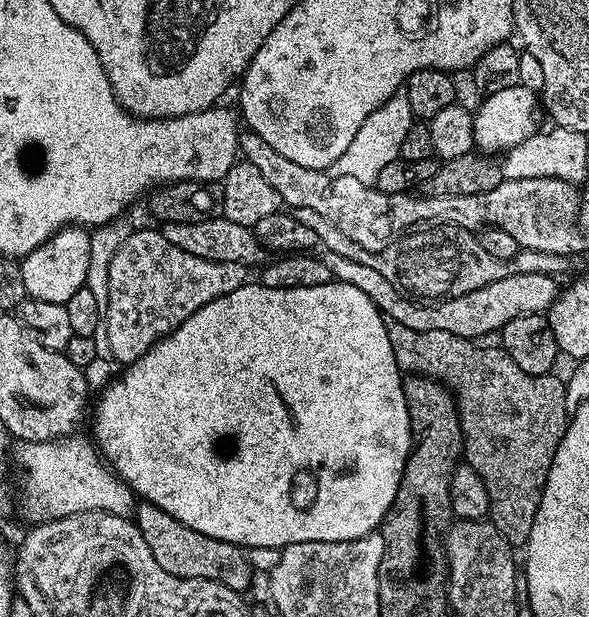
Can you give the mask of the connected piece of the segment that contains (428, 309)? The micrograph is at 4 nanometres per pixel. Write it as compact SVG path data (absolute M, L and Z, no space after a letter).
M325 251L322 256L326 266L330 266L335 279L346 282L350 286L358 286L374 306L378 306L385 317L394 322L402 322L402 326L410 326L410 330L446 330L455 336L464 336L467 340L488 338L491 332L499 333L510 322L510 318L522 318L526 314L547 313L549 306L556 301L558 295L557 277L546 274L510 274L506 278L498 278L498 282L490 282L470 294L451 296L449 300L421 302L409 298L398 291L374 266L362 266L362 262L354 262L350 258L342 258L342 254Z

